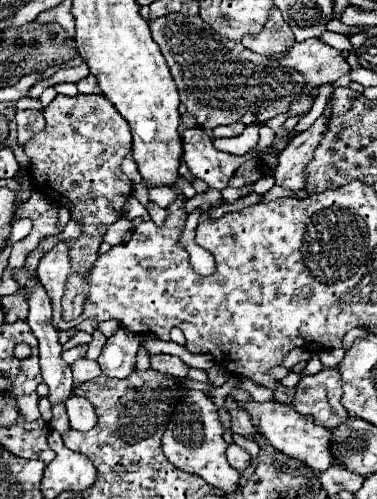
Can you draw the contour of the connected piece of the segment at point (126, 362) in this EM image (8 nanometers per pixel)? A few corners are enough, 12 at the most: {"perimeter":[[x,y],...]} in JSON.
{"perimeter":[[119,327],[97,357],[103,375],[127,377],[141,335]]}

